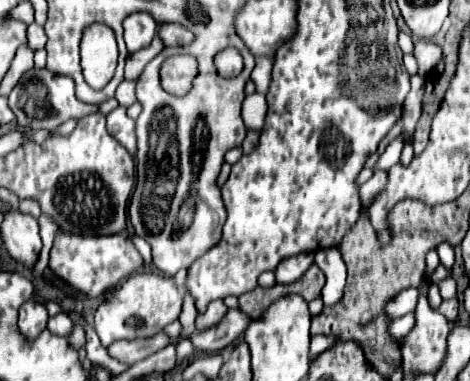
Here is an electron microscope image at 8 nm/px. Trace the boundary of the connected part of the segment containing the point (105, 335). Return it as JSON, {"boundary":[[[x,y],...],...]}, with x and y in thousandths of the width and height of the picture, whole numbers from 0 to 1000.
{"boundary":[[[294,717],[243,753],[204,811],[204,874],[221,911],[251,890],[298,890],[340,874],[357,848],[379,837],[387,816],[387,769],[366,727],[336,727],[328,717]]]}

